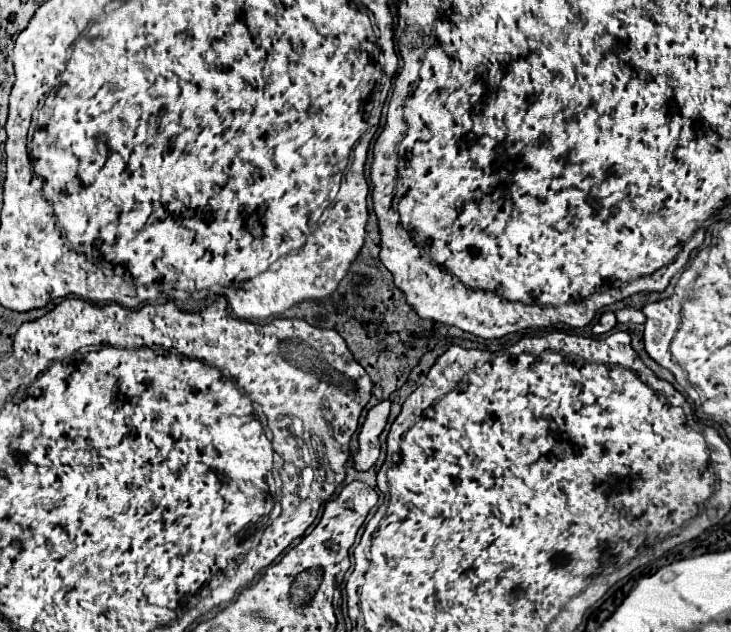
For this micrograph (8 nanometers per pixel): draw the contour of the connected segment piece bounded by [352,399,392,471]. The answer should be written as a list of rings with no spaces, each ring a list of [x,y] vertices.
[[[384,399],[380,401],[378,405],[374,405],[368,415],[366,415],[366,421],[360,429],[360,435],[358,435],[358,441],[360,441],[360,451],[352,457],[356,469],[360,471],[366,471],[370,469],[376,459],[378,459],[378,453],[380,453],[380,443],[378,443],[378,435],[382,433],[386,421],[388,421],[388,415],[390,415],[390,399]]]

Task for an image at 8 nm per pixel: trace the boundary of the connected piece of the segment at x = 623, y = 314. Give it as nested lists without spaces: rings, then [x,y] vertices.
[[[620,309],[616,311],[616,319],[618,323],[644,323],[646,321],[644,313],[638,309]]]

